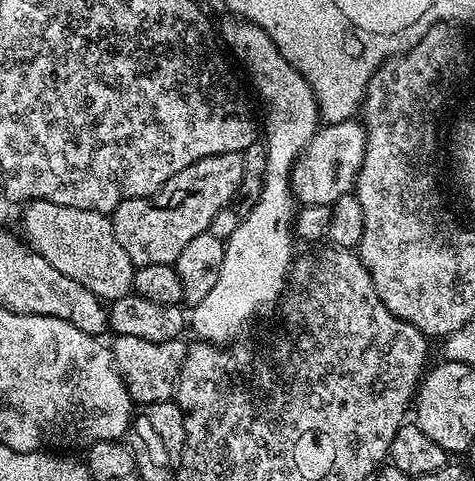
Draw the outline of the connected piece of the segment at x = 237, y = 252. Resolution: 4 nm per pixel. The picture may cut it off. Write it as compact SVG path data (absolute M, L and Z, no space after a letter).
M236 16L226 17L226 22L219 26L219 38L224 49L230 55L241 61L261 106L265 109L265 126L263 122L263 141L265 144L265 159L267 168L263 176L263 188L259 192L259 200L251 208L249 214L244 215L238 221L235 229L229 231L224 239L225 251L223 252L223 268L219 268L219 280L215 280L215 288L211 293L191 310L191 330L197 333L196 337L202 342L210 344L229 344L233 338L268 302L276 303L285 293L287 279L291 273L291 267L295 261L293 254L293 242L295 243L295 199L293 187L289 184L289 177L293 171L293 165L297 163L297 157L305 151L307 144L314 138L319 129L319 115L317 113L317 101L315 92L307 80L288 62L279 52L279 48L253 22Z

